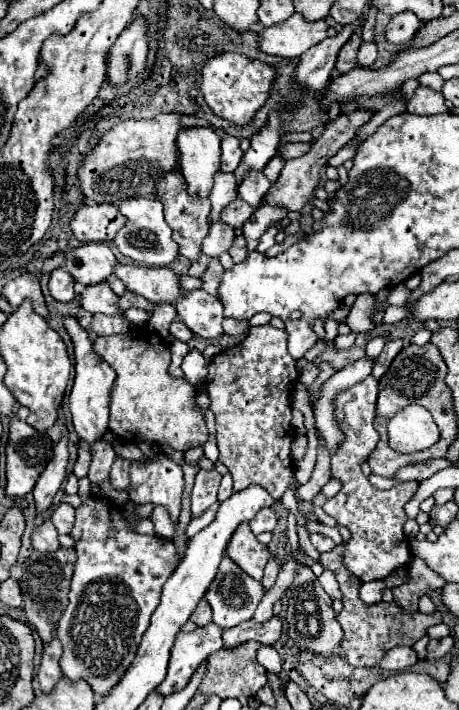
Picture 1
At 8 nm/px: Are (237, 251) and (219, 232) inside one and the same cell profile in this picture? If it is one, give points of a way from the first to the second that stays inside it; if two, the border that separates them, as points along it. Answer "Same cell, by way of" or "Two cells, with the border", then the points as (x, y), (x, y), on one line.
Two cells, with the border (228, 252), (230, 250), (230, 247), (232, 246), (232, 243), (234, 242), (235, 235)

